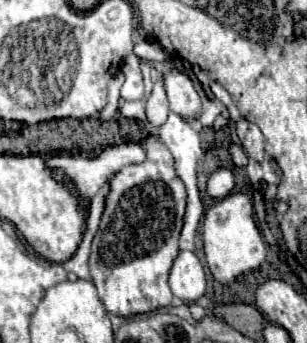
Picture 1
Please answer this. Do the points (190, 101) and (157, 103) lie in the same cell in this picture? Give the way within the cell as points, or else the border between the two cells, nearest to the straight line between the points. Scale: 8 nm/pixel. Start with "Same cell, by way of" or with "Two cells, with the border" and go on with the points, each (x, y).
Two cells, with the border (163, 74), (163, 78), (165, 79), (165, 88), (167, 98), (169, 101), (170, 111)

